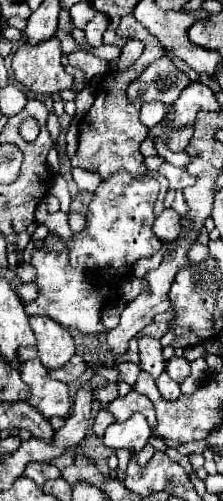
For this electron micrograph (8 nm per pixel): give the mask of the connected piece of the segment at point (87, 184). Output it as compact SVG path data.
M72 169L72 173L74 173L74 181L76 181L76 185L78 185L78 189L80 191L96 191L96 187L100 185L100 175L98 173L94 173L94 171L86 171L86 169Z

